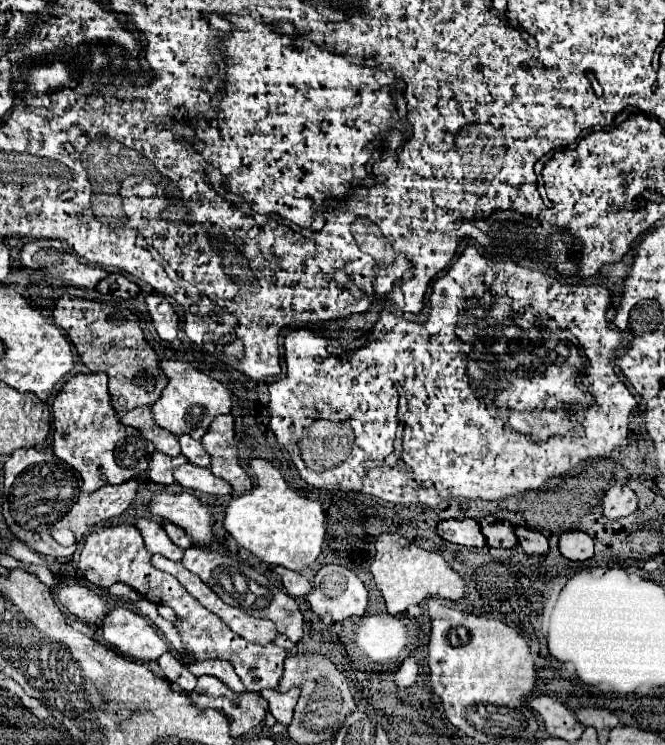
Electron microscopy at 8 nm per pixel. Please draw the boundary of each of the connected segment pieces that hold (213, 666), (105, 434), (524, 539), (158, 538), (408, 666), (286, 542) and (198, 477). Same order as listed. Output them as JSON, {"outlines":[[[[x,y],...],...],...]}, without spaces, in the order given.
{"outlines":[[[[210,659],[210,661],[198,661],[198,663],[192,663],[188,667],[188,671],[196,677],[200,675],[214,675],[218,677],[220,681],[224,681],[232,691],[236,693],[244,693],[246,689],[242,687],[242,681],[238,679],[238,675],[234,675],[234,667],[230,663],[226,663],[224,659]]],[[[80,373],[68,379],[52,405],[54,455],[82,475],[82,491],[94,493],[104,485],[120,485],[148,469],[156,447],[134,427],[120,423],[108,393],[106,373]]],[[[516,527],[516,535],[518,535],[518,545],[528,553],[528,555],[544,555],[550,551],[548,539],[544,535],[540,535],[534,529],[526,529],[526,527]]],[[[138,519],[134,525],[142,533],[146,549],[150,553],[160,553],[160,555],[164,555],[164,557],[168,557],[172,561],[182,559],[182,549],[170,541],[170,537],[166,535],[166,531],[162,529],[160,523],[156,523],[152,519]]],[[[408,657],[402,667],[396,671],[396,685],[398,687],[410,687],[418,679],[418,663],[414,657]]],[[[252,459],[250,467],[258,485],[254,491],[242,493],[228,505],[224,519],[226,531],[244,549],[270,565],[282,565],[292,571],[310,567],[318,559],[326,539],[326,515],[322,505],[290,489],[282,473],[270,461]]],[[[184,463],[174,469],[174,479],[194,491],[204,491],[204,493],[214,493],[214,495],[228,495],[232,493],[230,485],[224,479],[218,479],[210,469],[206,467],[194,467],[192,463]]]]}

